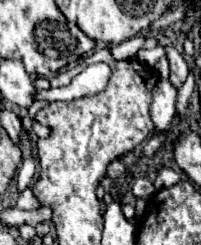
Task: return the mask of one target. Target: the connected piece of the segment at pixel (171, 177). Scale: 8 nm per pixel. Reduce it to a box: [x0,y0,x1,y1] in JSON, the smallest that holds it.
[154,168,181,191]

